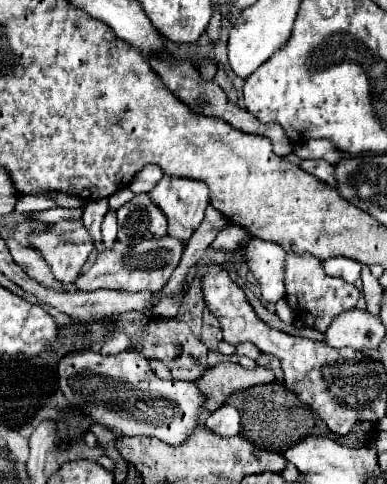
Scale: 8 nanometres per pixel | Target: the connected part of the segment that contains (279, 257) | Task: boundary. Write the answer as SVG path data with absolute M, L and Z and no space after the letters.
M251 239L247 243L245 257L249 271L259 281L261 299L265 303L277 303L281 299L281 289L283 289L283 265L285 265L283 247L271 241Z

